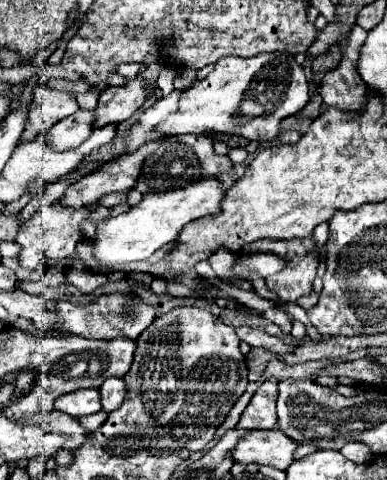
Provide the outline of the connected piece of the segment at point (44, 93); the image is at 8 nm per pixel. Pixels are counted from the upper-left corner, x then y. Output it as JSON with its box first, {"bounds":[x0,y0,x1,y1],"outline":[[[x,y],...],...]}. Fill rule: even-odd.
{"bounds":[23,84,79,140],"outline":[[[45,84],[35,88],[35,100],[29,106],[29,118],[25,124],[23,140],[31,140],[33,136],[41,136],[43,132],[51,130],[55,122],[71,116],[79,108],[73,92],[59,92]]]}

